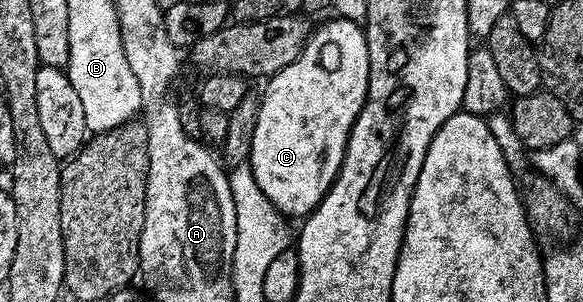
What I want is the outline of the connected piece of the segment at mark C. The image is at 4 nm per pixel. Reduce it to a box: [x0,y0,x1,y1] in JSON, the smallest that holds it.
[249,16,369,220]

